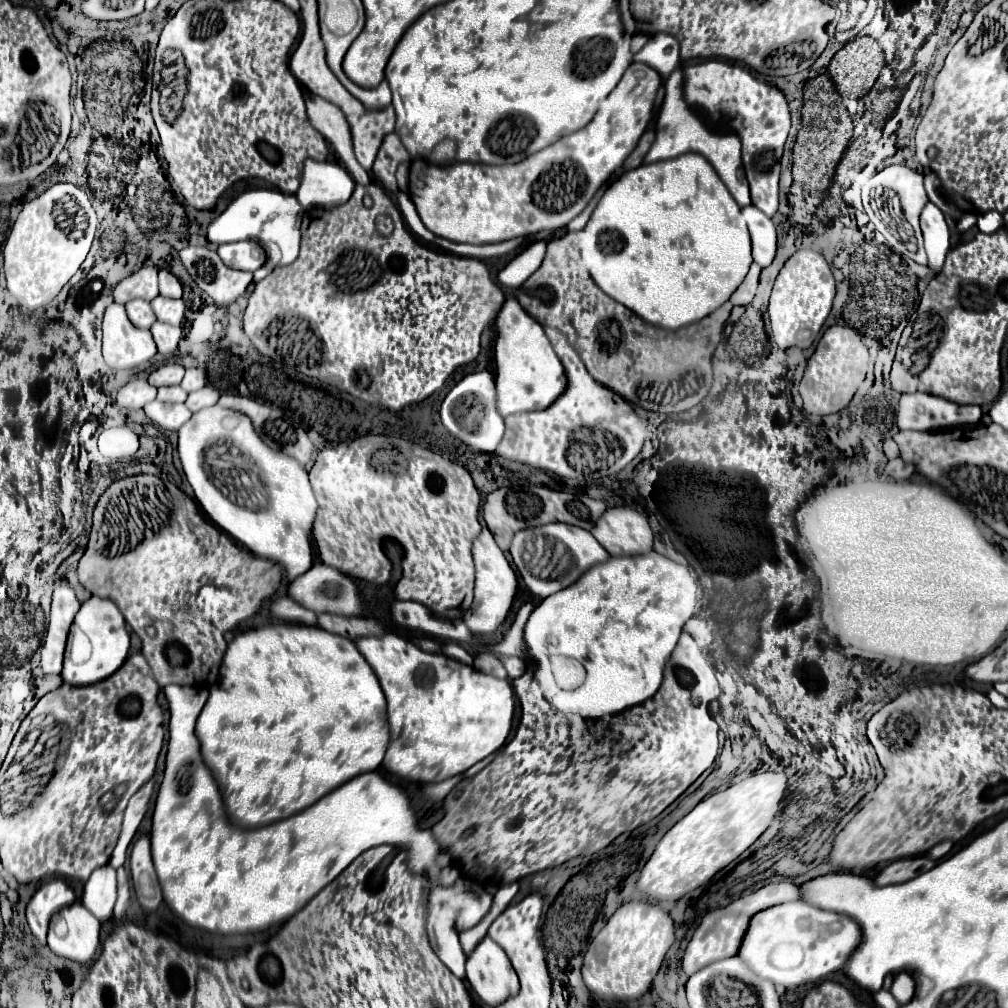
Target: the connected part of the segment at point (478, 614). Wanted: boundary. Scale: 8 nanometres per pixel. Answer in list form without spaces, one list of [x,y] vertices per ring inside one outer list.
[[[486,527],[476,537],[472,553],[474,553],[474,563],[476,563],[476,587],[474,587],[474,601],[470,609],[464,613],[464,621],[472,629],[474,635],[486,635],[486,633],[494,633],[506,621],[508,611],[512,609],[514,597],[518,593],[518,579],[508,559],[504,557],[492,533]]]

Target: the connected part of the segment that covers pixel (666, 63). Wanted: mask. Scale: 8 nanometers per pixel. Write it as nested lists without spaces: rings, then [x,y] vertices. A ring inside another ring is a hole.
[[[656,33],[638,53],[634,53],[634,61],[646,63],[660,71],[662,77],[668,77],[674,69],[680,67],[680,45],[672,35]]]

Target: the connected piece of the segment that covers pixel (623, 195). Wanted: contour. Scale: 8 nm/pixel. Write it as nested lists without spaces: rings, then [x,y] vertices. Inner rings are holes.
[[[690,153],[676,159],[640,165],[624,173],[602,195],[582,239],[582,263],[596,285],[632,309],[644,321],[678,329],[700,321],[730,299],[744,281],[750,265],[750,235],[745,223],[740,223],[742,208],[734,201],[726,185],[714,173],[704,157]]]

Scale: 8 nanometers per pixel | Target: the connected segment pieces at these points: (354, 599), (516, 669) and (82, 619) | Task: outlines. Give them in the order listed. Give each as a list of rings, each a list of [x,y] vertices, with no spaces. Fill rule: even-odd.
[[[324,563],[314,565],[308,573],[304,573],[304,577],[298,577],[294,583],[290,583],[288,597],[292,597],[296,603],[304,605],[306,609],[310,609],[314,613],[328,611],[328,613],[344,613],[346,617],[354,617],[354,615],[362,615],[366,611],[366,605],[360,599],[360,591],[358,591],[356,583],[348,575],[340,573],[338,569],[328,567]]]
[[[494,653],[494,655],[502,661],[502,665],[504,665],[506,673],[508,673],[510,681],[516,679],[516,677],[520,677],[524,673],[524,661],[520,661],[520,657],[508,657],[508,655],[498,655],[498,653]]]
[[[90,597],[82,603],[76,619],[70,627],[64,669],[62,677],[68,685],[90,685],[110,677],[128,657],[130,651],[130,635],[126,631],[126,621],[118,609],[118,605],[110,599]]]

